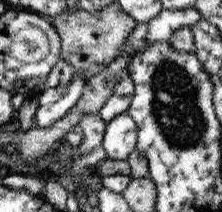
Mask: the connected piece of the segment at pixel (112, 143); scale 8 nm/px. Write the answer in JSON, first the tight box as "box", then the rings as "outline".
{"box":[102,111,136,160],"outline":[[[124,111],[106,122],[102,133],[105,158],[125,160],[136,145],[136,129],[132,118]]]}

